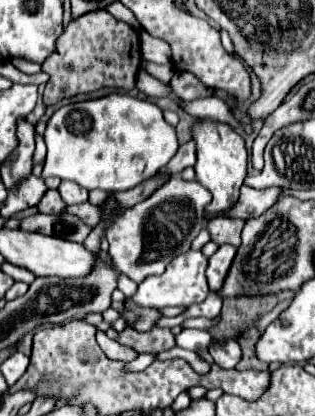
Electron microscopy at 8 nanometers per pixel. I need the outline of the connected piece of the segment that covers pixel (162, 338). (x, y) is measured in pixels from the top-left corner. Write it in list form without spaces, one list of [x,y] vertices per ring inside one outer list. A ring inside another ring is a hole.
[[[127,328],[119,334],[117,342],[131,346],[137,352],[163,352],[175,346],[175,336],[169,328],[153,328],[149,332],[137,332]]]

